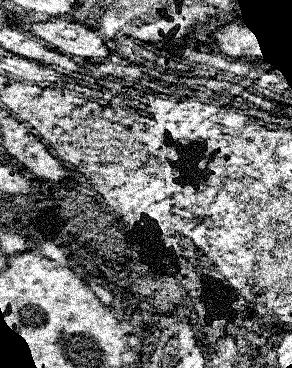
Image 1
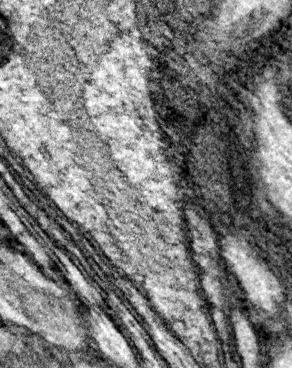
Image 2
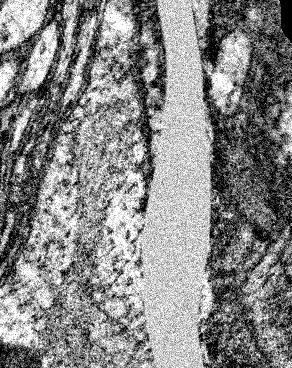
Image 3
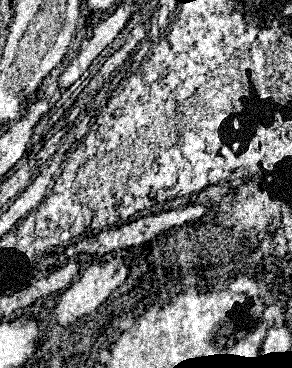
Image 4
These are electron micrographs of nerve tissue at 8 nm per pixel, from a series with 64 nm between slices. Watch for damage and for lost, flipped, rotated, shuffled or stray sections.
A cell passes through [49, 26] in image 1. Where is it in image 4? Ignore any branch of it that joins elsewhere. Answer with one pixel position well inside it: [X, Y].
[8, 148]

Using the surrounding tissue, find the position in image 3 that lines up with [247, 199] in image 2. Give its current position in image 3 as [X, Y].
[258, 136]

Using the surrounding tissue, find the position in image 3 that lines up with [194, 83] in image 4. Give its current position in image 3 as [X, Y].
[59, 276]

